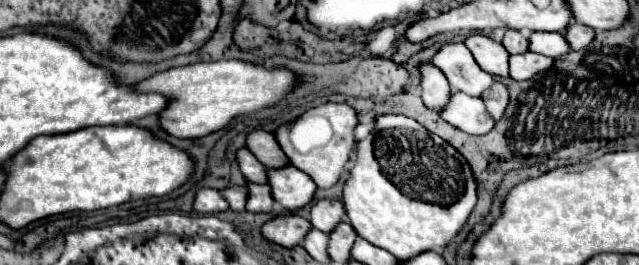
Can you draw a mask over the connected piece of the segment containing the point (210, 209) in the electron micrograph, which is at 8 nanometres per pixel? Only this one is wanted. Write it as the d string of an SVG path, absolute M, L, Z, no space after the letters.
M209 187L197 189L195 199L193 199L195 213L219 213L219 211L227 211L227 209L229 209L229 205L219 191L209 189Z

